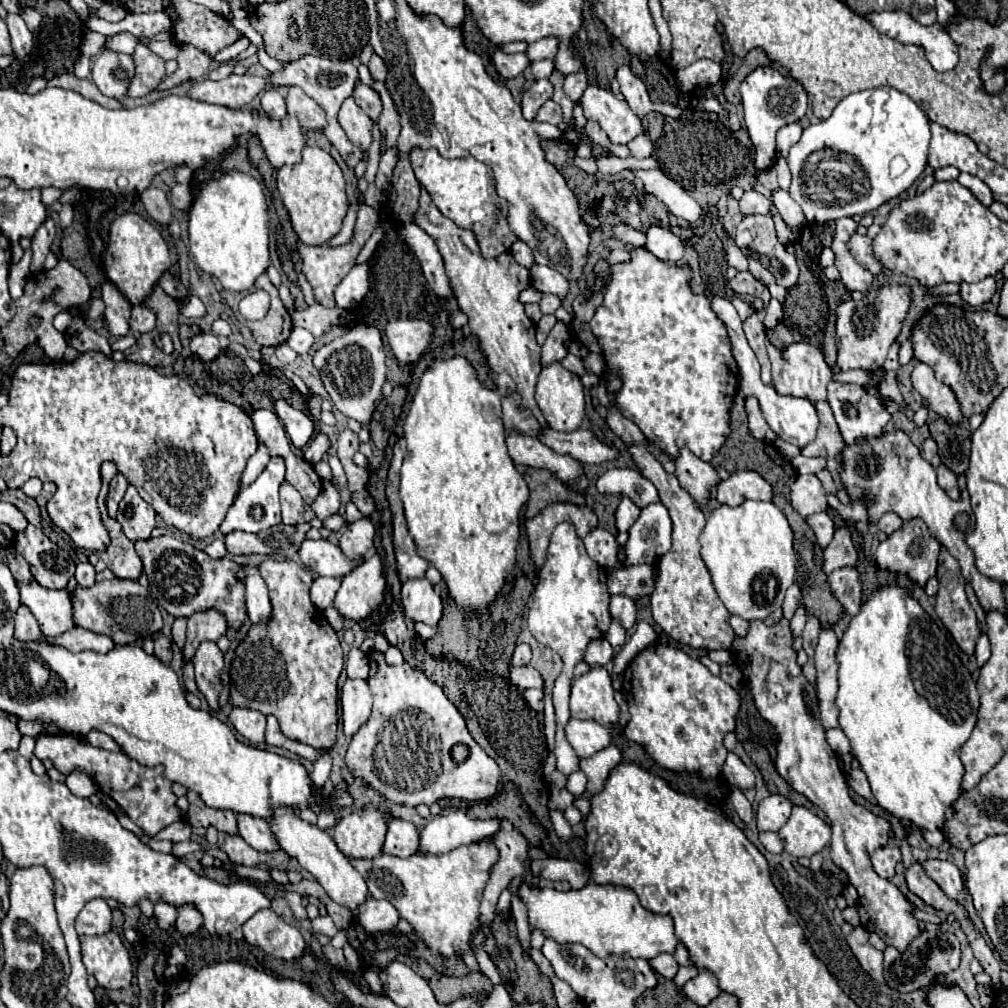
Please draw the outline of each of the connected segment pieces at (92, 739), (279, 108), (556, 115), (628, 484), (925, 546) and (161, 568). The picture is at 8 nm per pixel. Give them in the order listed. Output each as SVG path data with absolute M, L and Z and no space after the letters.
M90 731L88 735L84 735L84 741L90 743L92 747L100 747L100 749L112 749L112 751L120 751L120 747L102 731Z
M268 89L264 91L262 95L262 109L264 113L274 119L274 121L280 121L286 117L286 103L284 103L284 97L276 91L276 89Z
M548 99L536 113L536 121L546 121L552 125L558 125L562 121L562 109L558 103L554 103L552 99Z
M608 469L596 483L600 493L620 495L632 499L640 509L658 501L658 491L650 479L640 475L638 469Z
M910 519L904 523L902 529L894 531L886 541L882 541L878 545L878 549L874 553L874 561L876 561L878 569L908 575L912 581L916 581L920 587L924 587L926 581L936 575L938 551L940 551L940 543L930 535L926 523L922 519Z
M160 535L146 541L134 543L136 553L144 563L144 571L150 581L150 593L170 615L190 617L198 611L216 609L224 615L226 625L232 629L240 629L246 619L246 603L244 603L244 581L238 577L240 565L228 557L210 559L204 551L194 545L180 541L176 537Z

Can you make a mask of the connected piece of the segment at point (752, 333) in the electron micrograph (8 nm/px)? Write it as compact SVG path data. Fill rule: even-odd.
M756 311L752 317L744 321L744 333L750 341L750 347L754 349L760 367L762 367L762 383L770 385L770 359L766 353L766 327L764 327L764 313L766 311Z

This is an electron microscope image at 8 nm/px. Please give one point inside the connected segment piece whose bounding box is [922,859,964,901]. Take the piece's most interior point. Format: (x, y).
(946, 874)

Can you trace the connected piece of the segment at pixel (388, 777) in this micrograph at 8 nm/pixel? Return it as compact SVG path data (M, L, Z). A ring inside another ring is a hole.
M376 659L376 667L370 671L368 685L374 695L374 709L370 719L352 737L352 743L346 753L346 763L356 777L362 777L384 799L410 807L416 807L420 803L432 805L444 797L482 801L496 793L500 783L498 763L490 759L482 751L482 747L478 747L478 743L472 739L466 727L464 717L458 713L458 709L448 701L444 691L434 681L430 681L424 673L414 671L408 663L402 663L400 667L390 667L382 659ZM456 743L464 743L470 747L468 759L460 765L452 761L450 753Z

